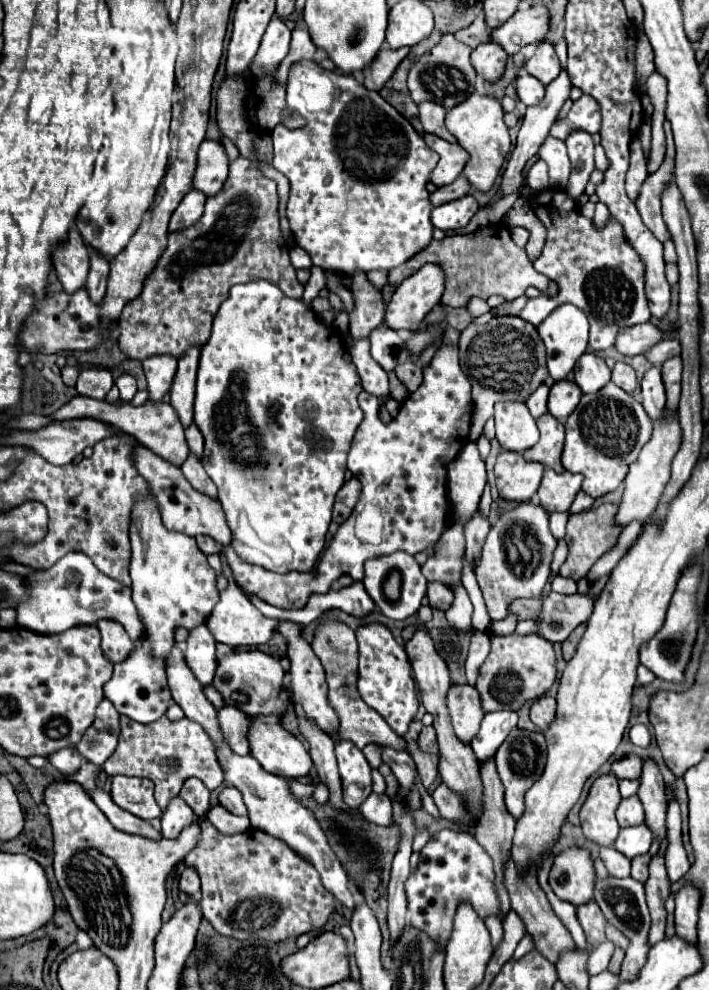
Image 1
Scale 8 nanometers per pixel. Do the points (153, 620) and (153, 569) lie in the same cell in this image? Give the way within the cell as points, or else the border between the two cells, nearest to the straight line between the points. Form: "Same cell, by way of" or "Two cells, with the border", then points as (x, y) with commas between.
Same cell, by way of (154, 594)

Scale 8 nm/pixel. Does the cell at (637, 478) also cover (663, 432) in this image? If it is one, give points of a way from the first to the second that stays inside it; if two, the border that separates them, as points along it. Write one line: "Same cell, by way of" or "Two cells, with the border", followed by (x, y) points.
Same cell, by way of (654, 455)

